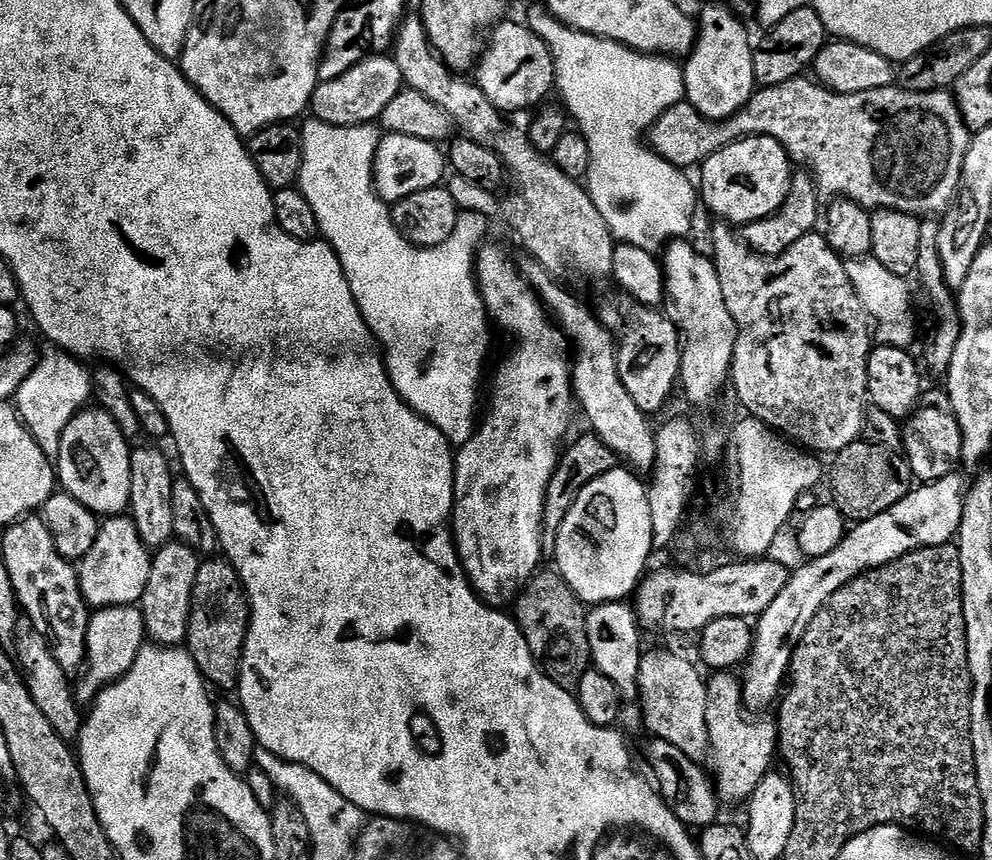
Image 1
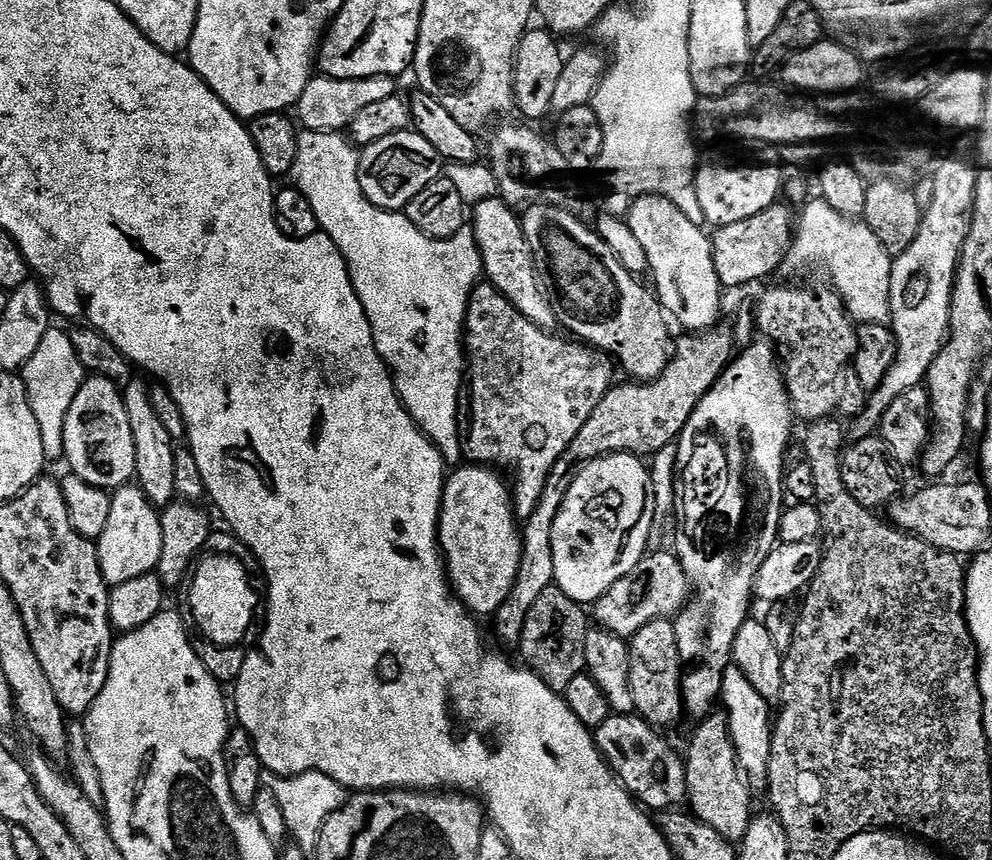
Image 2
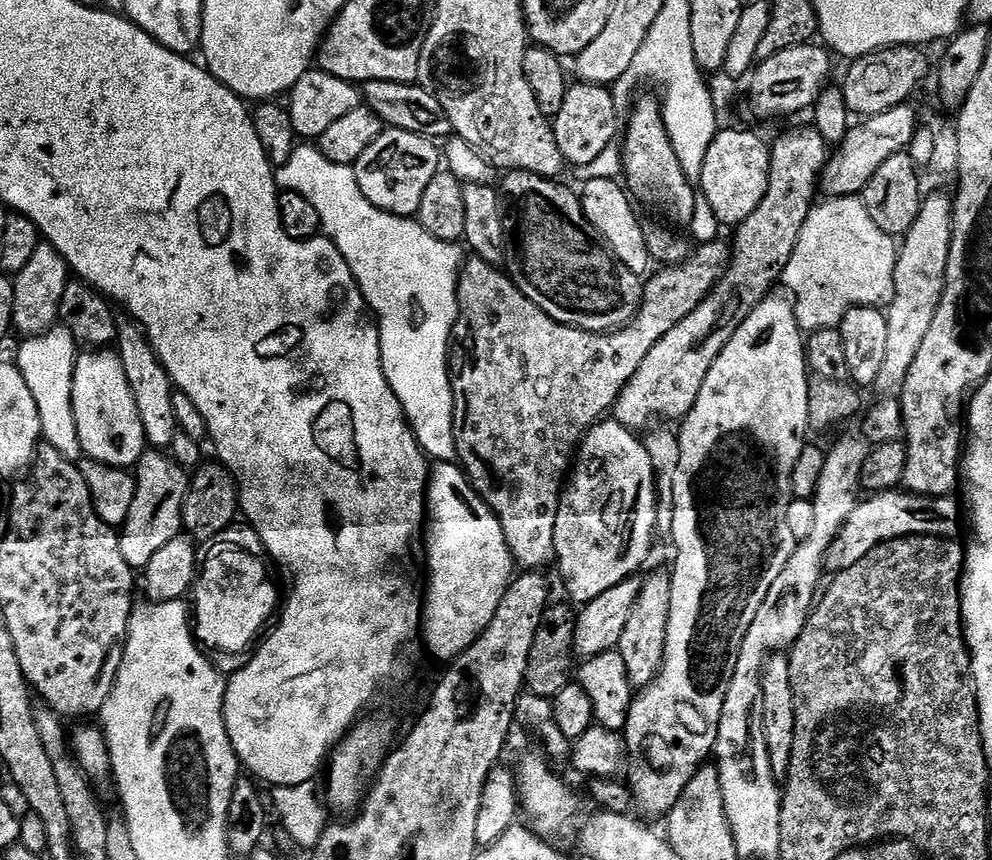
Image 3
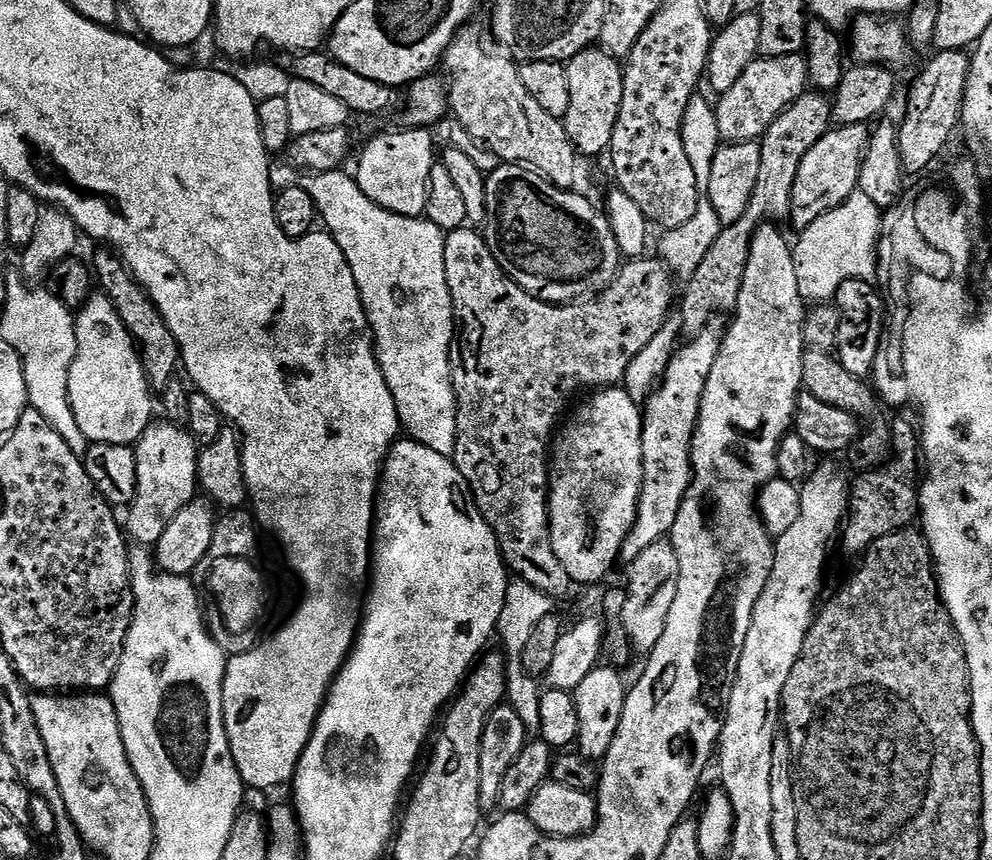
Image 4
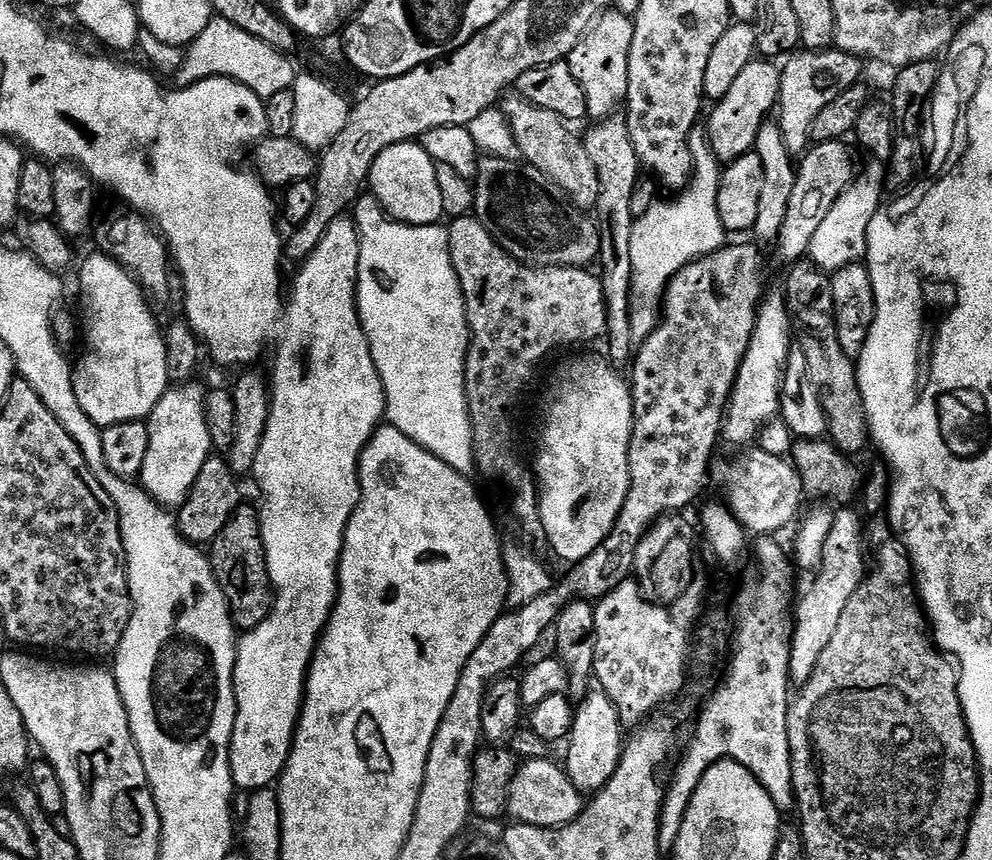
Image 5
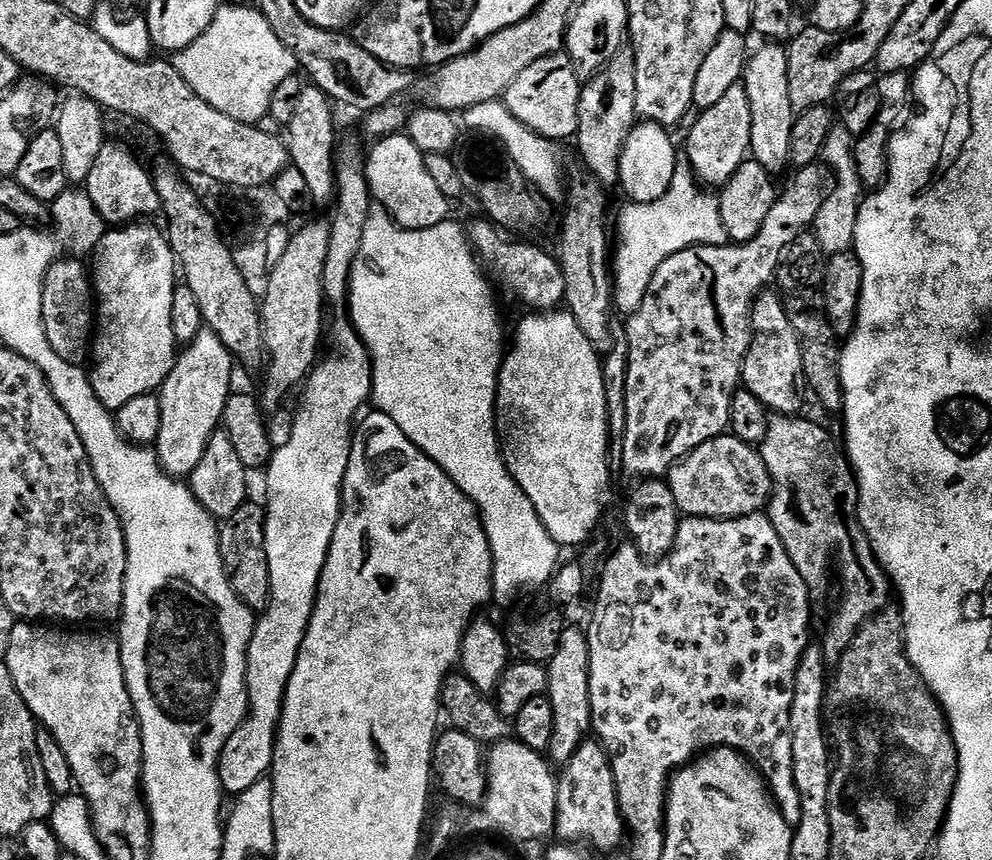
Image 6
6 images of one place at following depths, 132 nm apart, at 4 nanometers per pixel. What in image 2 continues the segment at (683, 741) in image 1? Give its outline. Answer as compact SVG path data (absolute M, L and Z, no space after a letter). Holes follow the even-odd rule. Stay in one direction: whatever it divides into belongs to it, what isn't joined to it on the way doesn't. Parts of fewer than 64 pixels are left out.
M671 619L655 620L627 641L630 658L630 694L634 694L635 715L657 730L665 730L685 715L684 696L680 693L680 655L676 625Z

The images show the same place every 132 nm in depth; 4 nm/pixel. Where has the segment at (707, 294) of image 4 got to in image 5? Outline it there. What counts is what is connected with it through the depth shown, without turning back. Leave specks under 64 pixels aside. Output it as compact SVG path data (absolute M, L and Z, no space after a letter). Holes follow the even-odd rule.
M797 50L783 61L780 73L780 99L778 101L778 123L782 130L782 138L786 142L786 150L792 157L803 157L810 147L814 118L842 94L842 90L850 90L860 79L861 57L852 56L839 50L813 52Z

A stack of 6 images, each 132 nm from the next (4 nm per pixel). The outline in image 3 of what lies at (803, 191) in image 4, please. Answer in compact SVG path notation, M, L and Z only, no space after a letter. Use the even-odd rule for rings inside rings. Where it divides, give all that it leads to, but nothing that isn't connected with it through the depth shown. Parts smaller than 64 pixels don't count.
M911 103L900 104L894 110L886 110L877 116L853 123L844 141L835 145L834 151L829 155L828 164L820 175L819 191L830 200L843 196L859 197L870 178L878 174L878 166L882 166L882 162L886 162L886 158L890 158L894 153L905 151L914 138L918 120L912 107Z

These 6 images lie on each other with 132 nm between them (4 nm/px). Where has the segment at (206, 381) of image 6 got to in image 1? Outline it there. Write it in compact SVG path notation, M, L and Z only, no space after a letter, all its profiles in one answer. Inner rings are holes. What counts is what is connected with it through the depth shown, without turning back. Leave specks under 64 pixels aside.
M127 515L105 519L100 533L90 546L90 554L79 561L80 589L84 600L93 609L113 608L127 604L139 605L146 590L146 578L150 578L153 553L142 542L138 526Z

